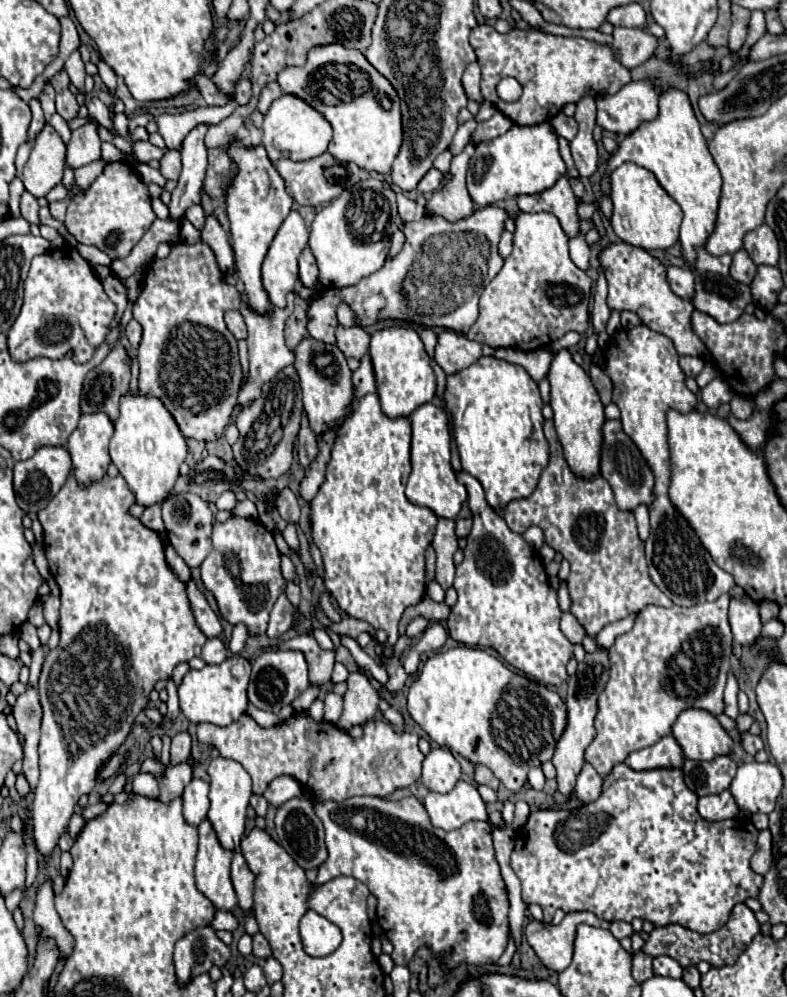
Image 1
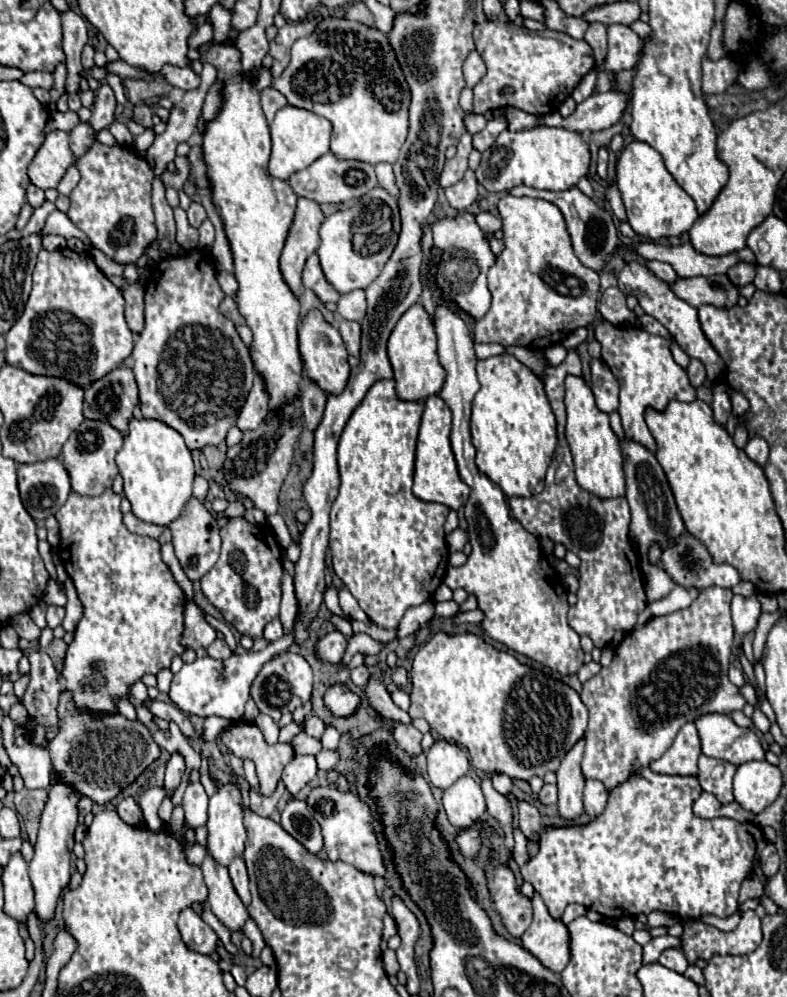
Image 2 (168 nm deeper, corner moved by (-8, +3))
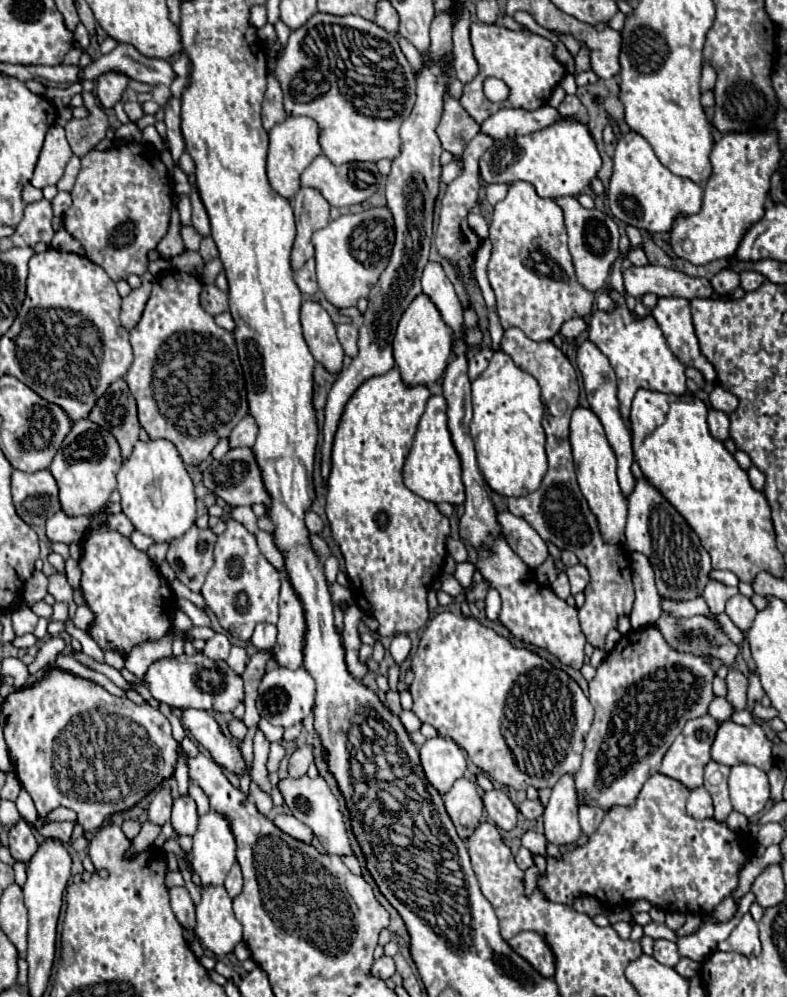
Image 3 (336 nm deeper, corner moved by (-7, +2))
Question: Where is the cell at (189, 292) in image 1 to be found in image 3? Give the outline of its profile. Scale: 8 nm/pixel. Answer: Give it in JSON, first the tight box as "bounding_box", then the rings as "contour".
{"bounding_box":[125,270,247,466],"contour":[[[171,270],[153,282],[151,298],[135,328],[129,330],[133,346],[133,364],[125,376],[127,386],[137,400],[139,422],[151,440],[169,440],[175,444],[181,460],[187,466],[199,466],[221,438],[227,438],[235,424],[247,414],[245,380],[235,348],[233,334],[215,324],[199,302],[203,284],[199,278]]]}

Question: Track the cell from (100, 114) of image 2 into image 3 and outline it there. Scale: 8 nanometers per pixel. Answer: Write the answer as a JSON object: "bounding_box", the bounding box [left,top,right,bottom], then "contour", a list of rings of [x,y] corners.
{"bounding_box":[97,70,129,108],"contour":[[[111,70],[107,74],[101,74],[97,78],[97,96],[101,100],[101,106],[103,108],[113,108],[121,100],[121,96],[127,88],[127,82],[129,82],[129,78],[125,74],[115,72],[115,70]]]}

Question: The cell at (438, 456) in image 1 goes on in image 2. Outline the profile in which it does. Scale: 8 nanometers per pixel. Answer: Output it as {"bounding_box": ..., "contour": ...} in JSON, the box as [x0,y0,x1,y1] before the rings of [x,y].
{"bounding_box":[414,395,470,511],"contour":[[[432,395],[424,401],[424,413],[422,413],[422,425],[418,435],[418,449],[416,449],[416,473],[414,473],[414,495],[422,501],[434,501],[442,503],[454,511],[464,507],[468,501],[470,489],[460,479],[456,469],[456,459],[450,447],[450,429],[452,429],[452,411],[448,405],[438,397]]]}

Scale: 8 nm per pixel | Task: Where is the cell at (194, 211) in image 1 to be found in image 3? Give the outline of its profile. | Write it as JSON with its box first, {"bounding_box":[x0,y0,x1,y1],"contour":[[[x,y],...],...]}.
{"bounding_box":[199,238,217,262],"contour":[[[203,238],[203,240],[201,240],[201,250],[199,250],[199,254],[203,256],[205,262],[209,262],[209,260],[213,260],[213,258],[217,256],[217,246],[215,246],[213,238]]]}

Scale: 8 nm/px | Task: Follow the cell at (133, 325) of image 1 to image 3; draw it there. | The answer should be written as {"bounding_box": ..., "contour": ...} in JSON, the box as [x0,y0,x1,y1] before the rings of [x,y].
{"bounding_box":[121,272,153,330],"contour":[[[145,272],[145,274],[141,276],[141,280],[143,280],[141,288],[133,290],[127,298],[123,298],[121,324],[123,324],[123,328],[127,328],[127,330],[131,330],[131,328],[139,322],[139,318],[141,318],[141,314],[143,314],[143,308],[145,308],[145,304],[147,304],[149,294],[151,294],[153,274],[151,274],[151,272]]]}

